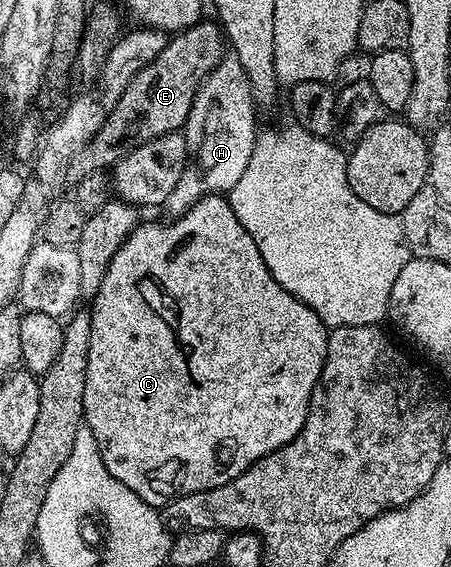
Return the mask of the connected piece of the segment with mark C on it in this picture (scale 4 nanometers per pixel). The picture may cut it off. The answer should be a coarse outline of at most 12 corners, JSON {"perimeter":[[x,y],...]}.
{"perimeter":[[228,196],[138,224],[83,421],[148,505],[307,419],[330,330]]}

